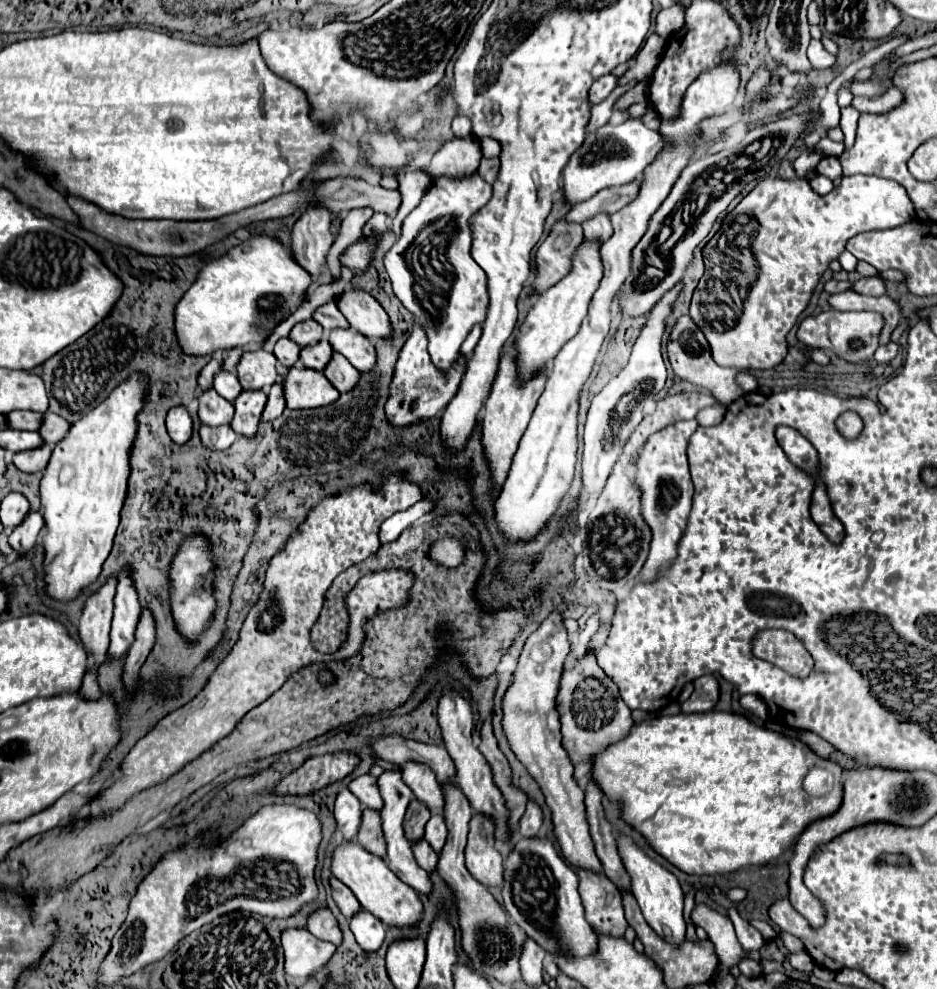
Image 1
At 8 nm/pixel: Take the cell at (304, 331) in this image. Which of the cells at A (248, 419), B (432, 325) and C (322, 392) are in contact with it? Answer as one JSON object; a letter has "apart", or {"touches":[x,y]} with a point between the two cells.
{"A":"apart","B":"apart","C":"apart"}

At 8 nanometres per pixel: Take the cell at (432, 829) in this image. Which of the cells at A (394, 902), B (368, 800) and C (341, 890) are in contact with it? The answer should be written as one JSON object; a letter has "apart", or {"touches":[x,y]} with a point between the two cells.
{"A":"apart","B":"apart","C":"apart"}

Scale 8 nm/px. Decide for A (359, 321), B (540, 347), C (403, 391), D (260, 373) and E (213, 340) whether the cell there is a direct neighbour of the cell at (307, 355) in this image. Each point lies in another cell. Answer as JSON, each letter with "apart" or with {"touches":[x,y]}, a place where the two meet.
{"A":"apart","B":"apart","C":"apart","D":"apart","E":"apart"}

